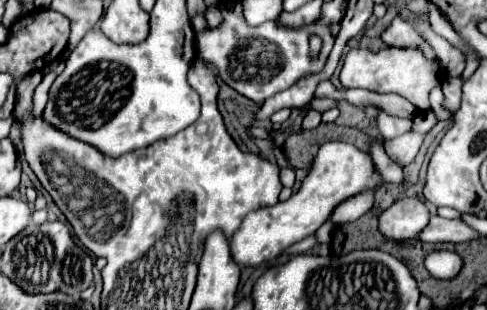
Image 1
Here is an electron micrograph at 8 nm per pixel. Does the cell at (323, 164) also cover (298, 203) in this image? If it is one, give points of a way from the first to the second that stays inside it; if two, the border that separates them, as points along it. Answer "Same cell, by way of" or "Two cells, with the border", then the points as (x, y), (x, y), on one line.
Same cell, by way of (311, 185)

